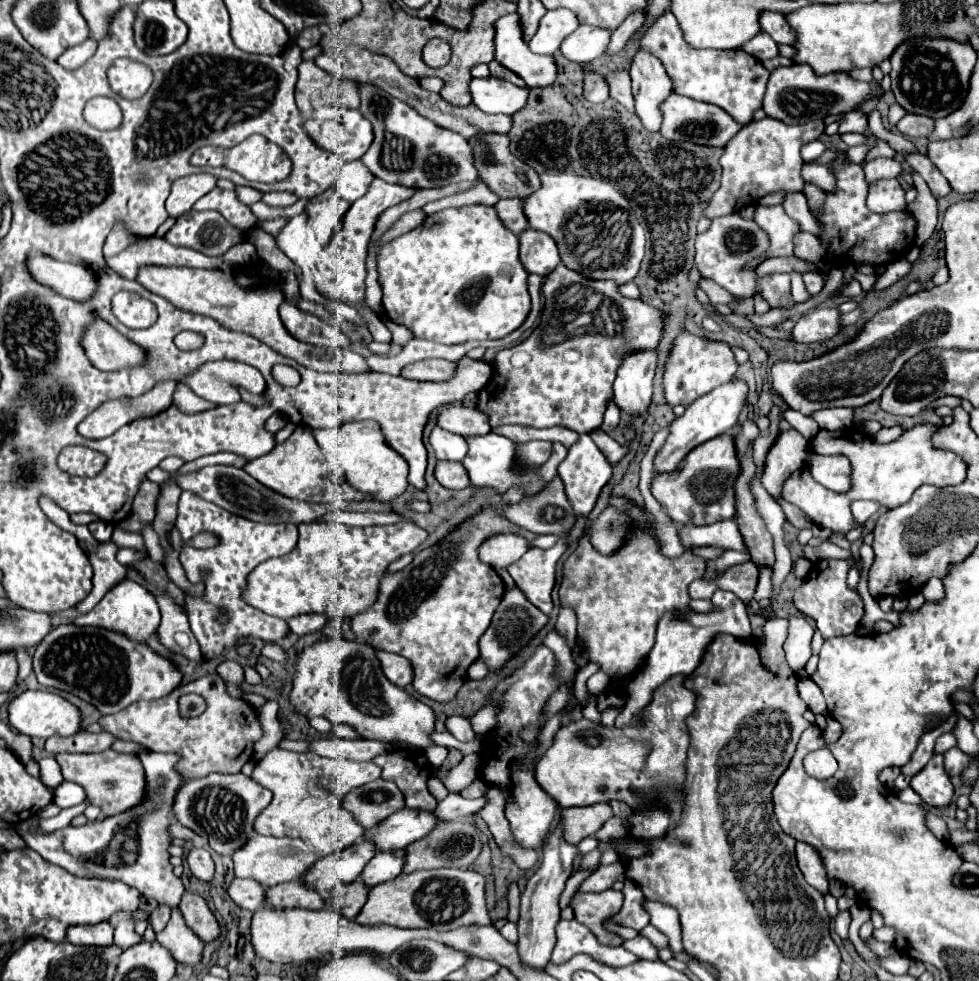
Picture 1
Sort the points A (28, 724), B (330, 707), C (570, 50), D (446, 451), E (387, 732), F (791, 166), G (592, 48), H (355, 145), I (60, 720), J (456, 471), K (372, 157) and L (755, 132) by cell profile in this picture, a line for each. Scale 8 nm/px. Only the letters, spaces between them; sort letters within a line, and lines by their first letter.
A I
B E
C G
D
F L
H
J
K

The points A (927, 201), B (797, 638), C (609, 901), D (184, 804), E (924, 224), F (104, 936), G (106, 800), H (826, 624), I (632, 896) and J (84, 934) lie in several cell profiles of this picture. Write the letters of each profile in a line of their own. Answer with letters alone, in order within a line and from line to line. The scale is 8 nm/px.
A E
B
C
D
F J
G
H
I

